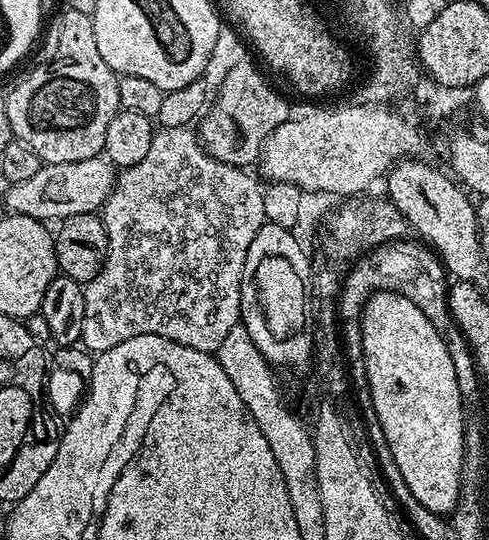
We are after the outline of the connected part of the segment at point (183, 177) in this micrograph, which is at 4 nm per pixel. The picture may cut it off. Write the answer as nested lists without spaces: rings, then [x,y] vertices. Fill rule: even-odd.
[[[159,127],[155,131],[148,154],[141,162],[136,162],[136,166],[128,166],[117,173],[114,188],[100,209],[104,230],[108,234],[108,254],[100,274],[96,274],[96,278],[92,278],[84,286],[84,330],[80,341],[81,347],[91,354],[97,354],[112,350],[112,346],[120,346],[120,342],[128,342],[128,338],[136,338],[140,334],[156,334],[160,338],[180,342],[180,346],[192,346],[192,350],[217,353],[220,342],[224,342],[228,330],[240,323],[240,282],[244,274],[244,258],[248,258],[248,246],[252,246],[252,238],[256,238],[263,224],[267,223],[264,214],[263,185],[258,184],[257,175],[254,177],[249,176],[250,174],[247,169],[225,164],[208,155],[193,127]]]

